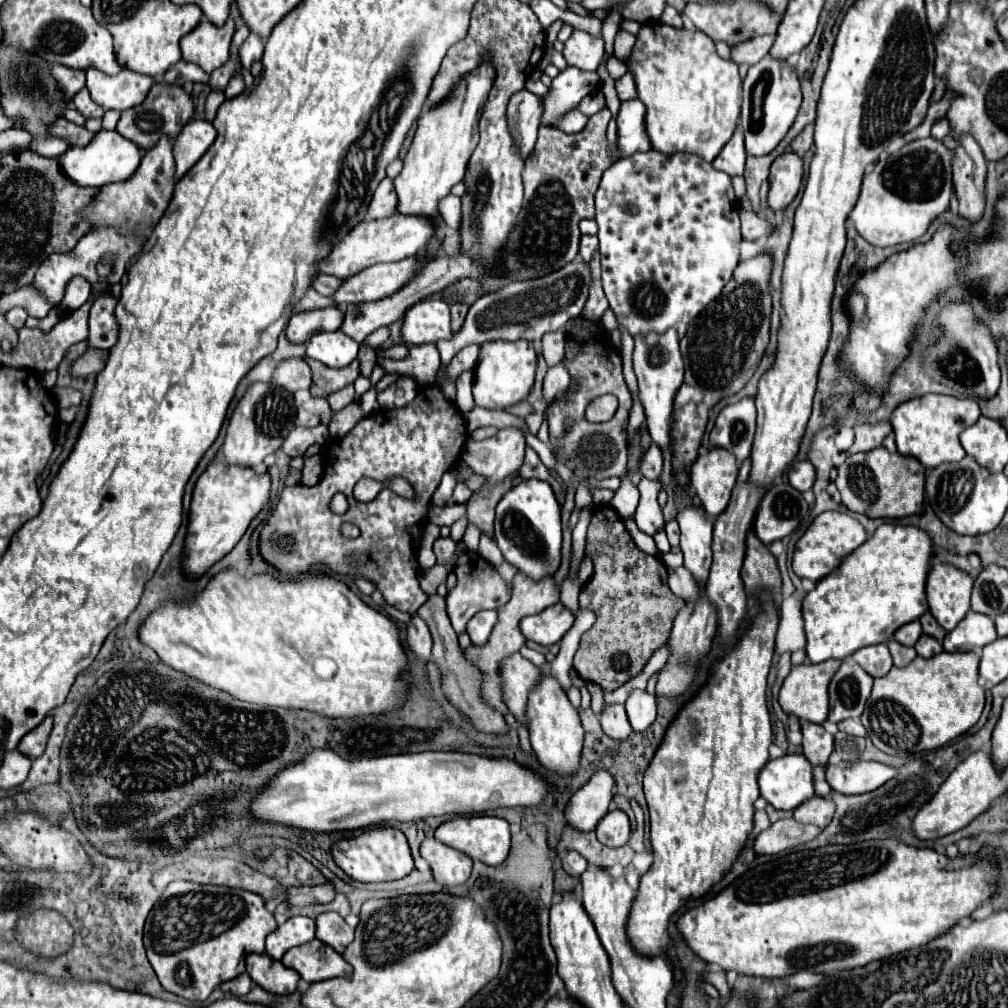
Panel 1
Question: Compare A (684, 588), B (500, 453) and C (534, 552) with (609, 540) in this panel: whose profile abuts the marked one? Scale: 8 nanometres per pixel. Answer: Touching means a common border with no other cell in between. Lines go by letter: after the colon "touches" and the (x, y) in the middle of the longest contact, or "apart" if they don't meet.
A: touches (670, 588)
B: apart
C: apart

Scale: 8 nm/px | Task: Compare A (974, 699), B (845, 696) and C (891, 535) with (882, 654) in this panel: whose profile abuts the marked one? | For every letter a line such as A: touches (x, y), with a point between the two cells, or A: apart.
A: touches (885, 673)
B: touches (862, 668)
C: touches (866, 645)

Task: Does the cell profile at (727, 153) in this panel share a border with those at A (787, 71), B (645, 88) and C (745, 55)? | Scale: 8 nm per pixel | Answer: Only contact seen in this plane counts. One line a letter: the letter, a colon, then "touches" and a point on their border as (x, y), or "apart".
A: touches (744, 144)
B: touches (724, 144)
C: apart

